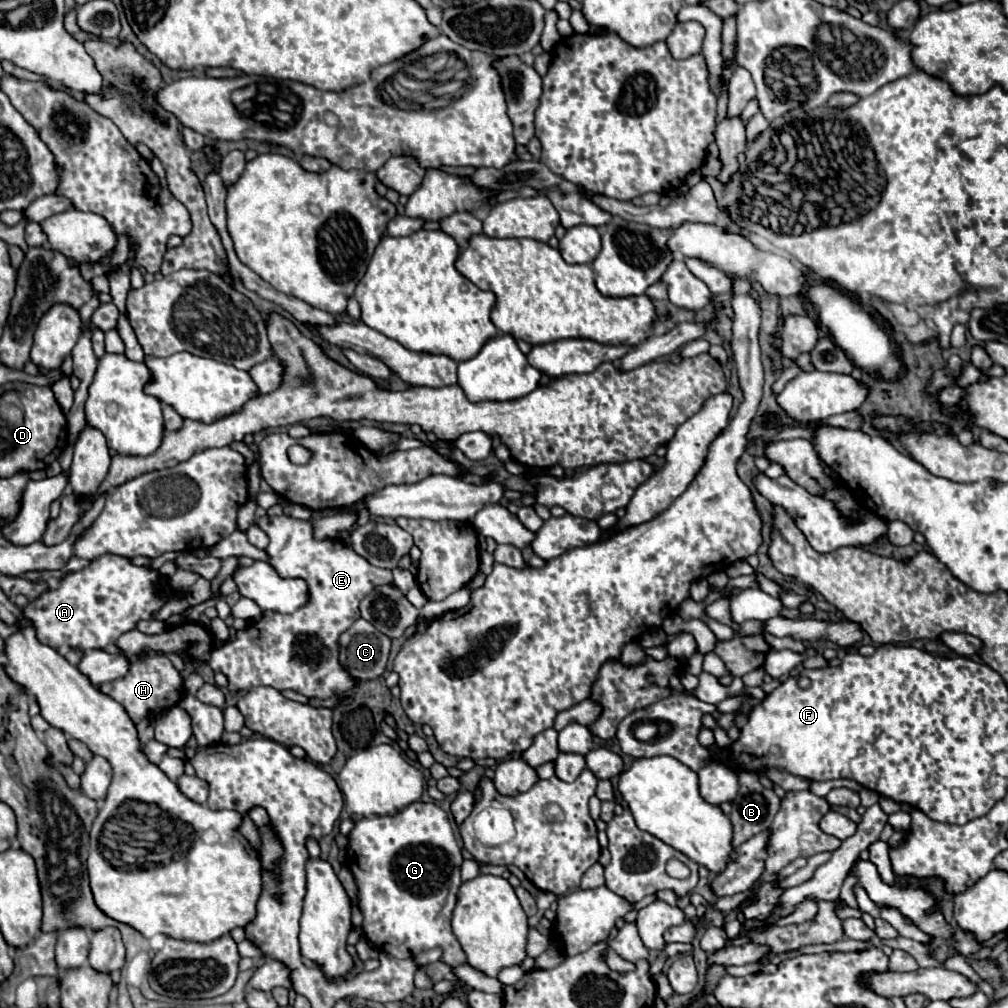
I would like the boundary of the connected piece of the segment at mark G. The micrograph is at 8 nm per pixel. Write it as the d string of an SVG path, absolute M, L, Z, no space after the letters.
M417 801L395 815L357 821L349 833L347 865L359 889L365 937L397 959L441 947L445 963L463 965L465 955L449 923L461 885L461 863L463 855L447 813L435 803Z

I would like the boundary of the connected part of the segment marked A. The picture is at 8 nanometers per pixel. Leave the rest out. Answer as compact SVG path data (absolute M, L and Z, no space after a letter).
M101 555L93 559L89 567L77 573L67 573L61 579L59 591L43 593L23 609L23 615L33 621L39 641L55 649L59 645L69 645L81 651L103 649L121 633L135 629L137 621L153 617L163 605L163 593L157 593L157 587L161 591L167 587L167 579L157 571L135 567L125 557Z

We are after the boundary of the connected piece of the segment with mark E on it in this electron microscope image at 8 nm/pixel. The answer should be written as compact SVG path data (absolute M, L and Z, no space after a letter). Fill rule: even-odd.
M287 515L281 517L261 517L257 525L269 535L267 545L267 563L283 577L283 579L305 579L309 599L303 607L299 607L295 613L283 615L275 611L263 611L261 619L255 623L249 623L245 629L235 633L233 641L225 641L211 653L211 669L215 673L223 673L229 679L227 689L229 691L249 691L255 687L273 687L277 691L297 691L305 697L317 697L317 699L329 699L343 695L357 687L357 679L339 663L339 637L361 617L359 603L363 597L367 597L375 587L387 585L393 581L393 573L381 567L371 565L365 557L355 553L345 541L341 539L325 539L315 541L313 539L313 525L309 521L299 521ZM317 655L319 661L307 661L307 657Z

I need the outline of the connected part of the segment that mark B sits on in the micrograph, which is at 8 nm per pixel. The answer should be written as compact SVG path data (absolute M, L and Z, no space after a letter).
M739 773L739 793L731 801L731 825L733 825L733 841L731 845L737 849L741 843L751 837L763 833L773 823L781 807L781 799L759 783L757 773Z

